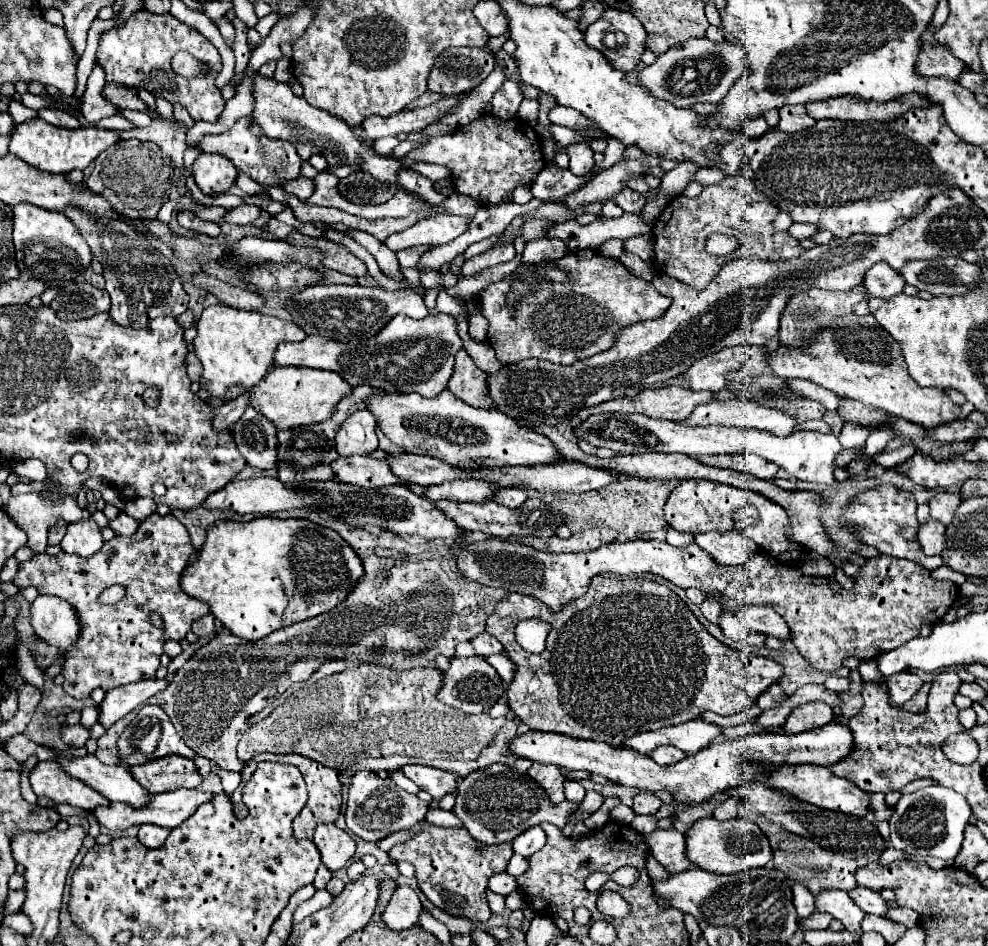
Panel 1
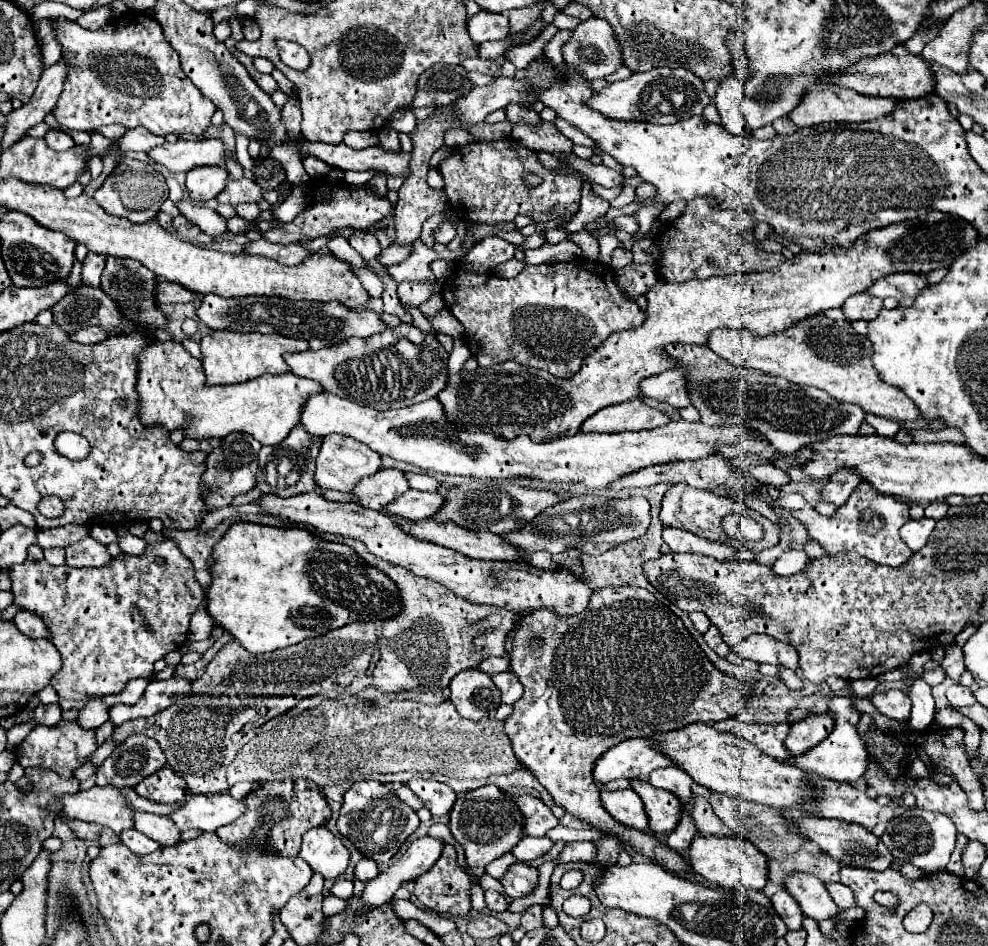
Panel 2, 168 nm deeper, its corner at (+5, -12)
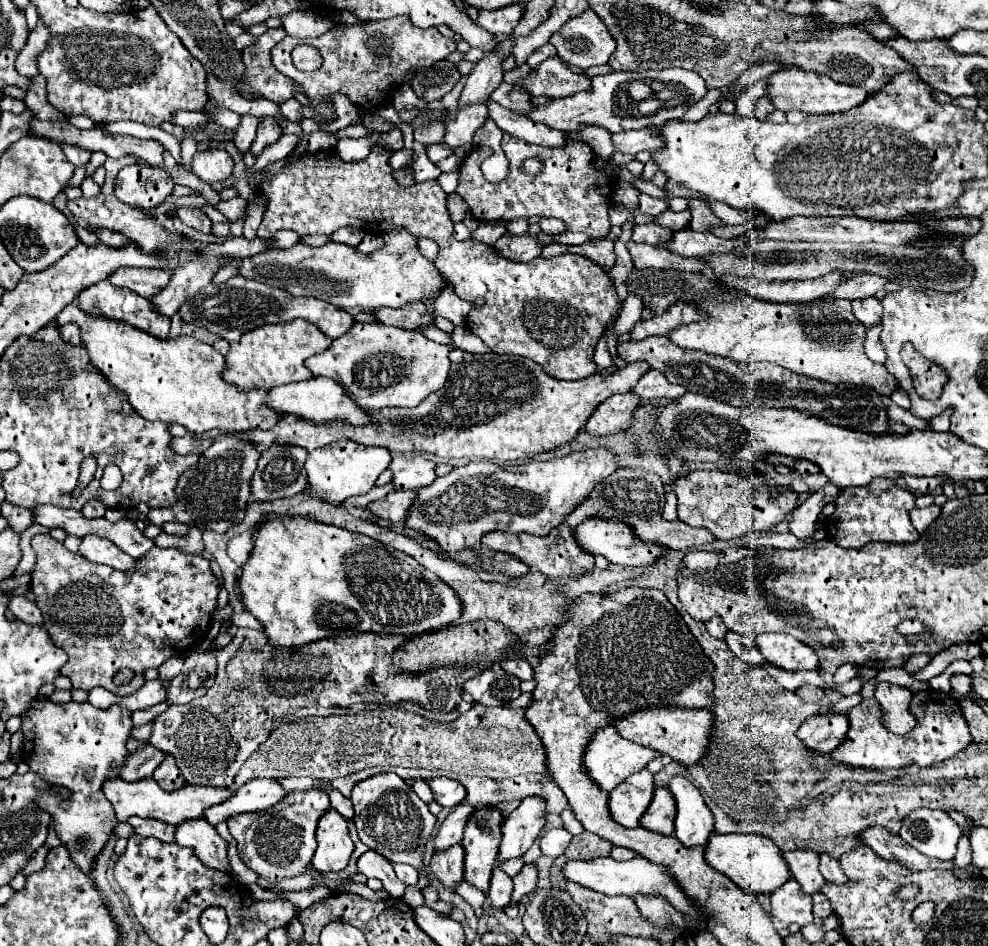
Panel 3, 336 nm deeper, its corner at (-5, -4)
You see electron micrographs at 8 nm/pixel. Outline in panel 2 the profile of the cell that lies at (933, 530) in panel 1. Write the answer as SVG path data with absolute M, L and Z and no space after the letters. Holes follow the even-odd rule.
M929 518L909 520L909 522L901 528L901 538L903 538L903 542L905 542L913 552L919 552L919 550L927 544L933 528L935 528L935 522L929 520Z

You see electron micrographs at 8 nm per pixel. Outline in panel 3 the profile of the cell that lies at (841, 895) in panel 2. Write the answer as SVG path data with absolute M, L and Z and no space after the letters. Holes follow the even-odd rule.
M823 854L823 856L819 856L819 858L821 858L819 868L821 868L821 874L825 876L825 880L829 880L829 882L833 882L833 884L847 880L847 876L843 874L843 870L841 870L841 866L839 866L839 862L837 862L835 858L831 858L829 854Z

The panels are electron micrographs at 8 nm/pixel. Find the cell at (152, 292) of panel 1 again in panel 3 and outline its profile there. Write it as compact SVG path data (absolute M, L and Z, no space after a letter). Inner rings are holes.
M65 324L60 328L61 336L64 341L72 344L72 345L80 345L81 337L79 326L76 324Z

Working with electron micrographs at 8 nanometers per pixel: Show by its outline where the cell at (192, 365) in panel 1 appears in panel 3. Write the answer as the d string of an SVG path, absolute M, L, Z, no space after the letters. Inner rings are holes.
M73 302L57 314L57 324L79 326L81 342L89 352L91 364L111 386L127 394L129 404L145 420L161 420L165 424L177 422L193 434L203 434L209 430L271 430L281 418L281 414L261 406L267 390L241 392L233 384L227 384L223 380L225 358L221 354L211 354L211 346L193 336L159 340L125 322L91 316Z

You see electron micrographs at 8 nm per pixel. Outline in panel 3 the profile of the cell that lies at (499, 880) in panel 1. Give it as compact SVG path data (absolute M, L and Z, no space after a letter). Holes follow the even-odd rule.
M495 866L491 876L491 886L489 886L491 904L495 908L505 908L511 900L511 894L513 894L513 880L499 866Z

